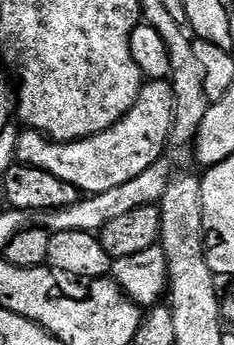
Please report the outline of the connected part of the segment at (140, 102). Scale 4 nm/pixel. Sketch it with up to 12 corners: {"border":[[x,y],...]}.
{"border":[[147,81],[130,111],[91,138],[23,129],[17,161],[83,195],[159,165],[174,87]]}

